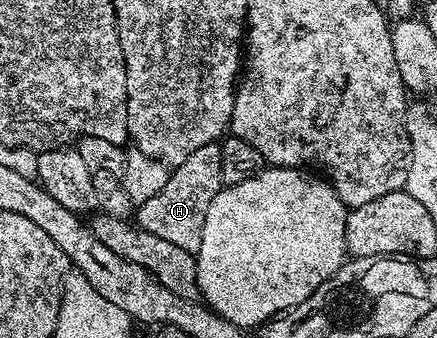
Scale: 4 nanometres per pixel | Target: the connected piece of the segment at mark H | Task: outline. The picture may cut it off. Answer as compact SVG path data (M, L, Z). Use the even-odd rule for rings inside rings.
M210 142L205 144L205 148L197 148L189 160L168 173L165 188L161 188L157 196L138 203L137 225L145 232L153 232L153 236L161 236L178 244L185 248L185 252L198 255L201 232L205 228L205 212L209 212L213 196L217 196L224 185L221 176L221 145L219 142Z

